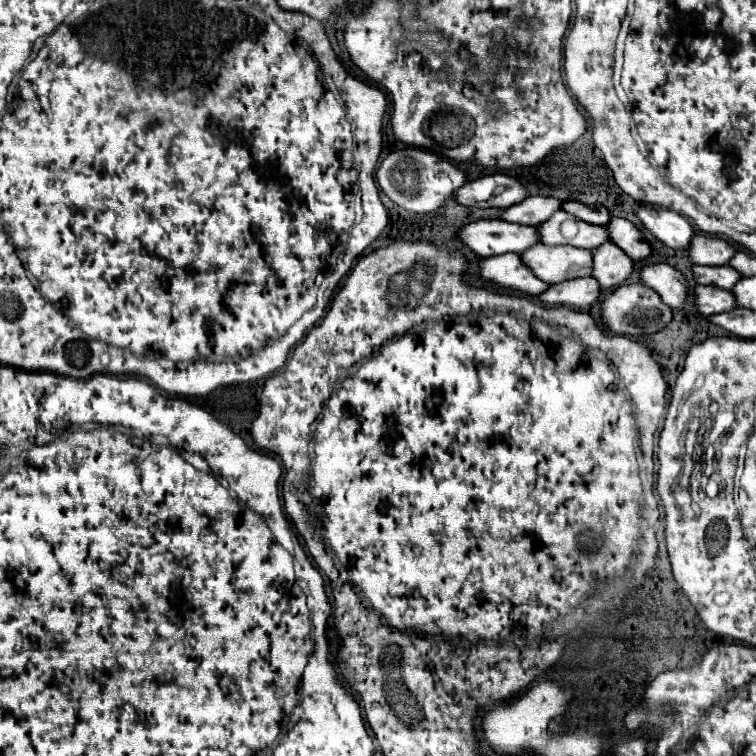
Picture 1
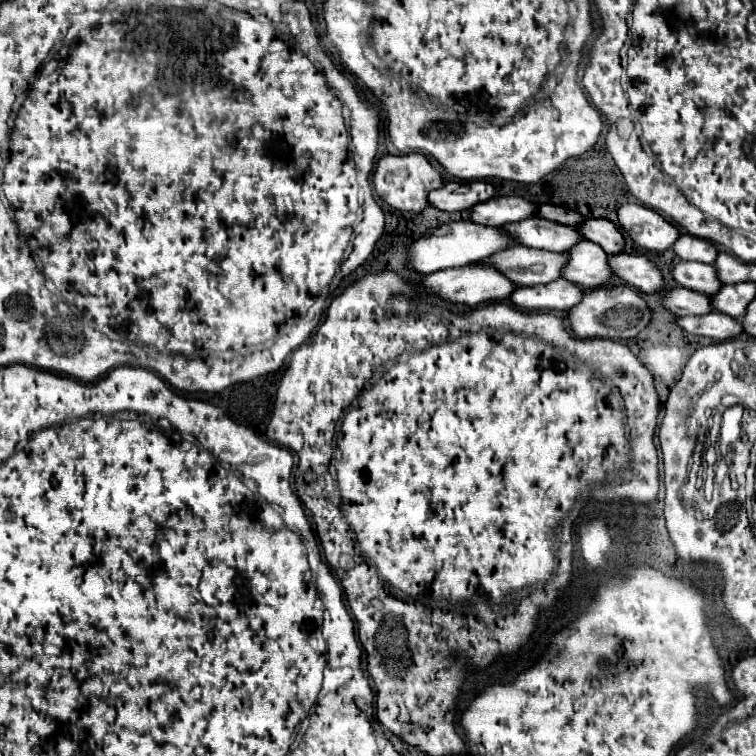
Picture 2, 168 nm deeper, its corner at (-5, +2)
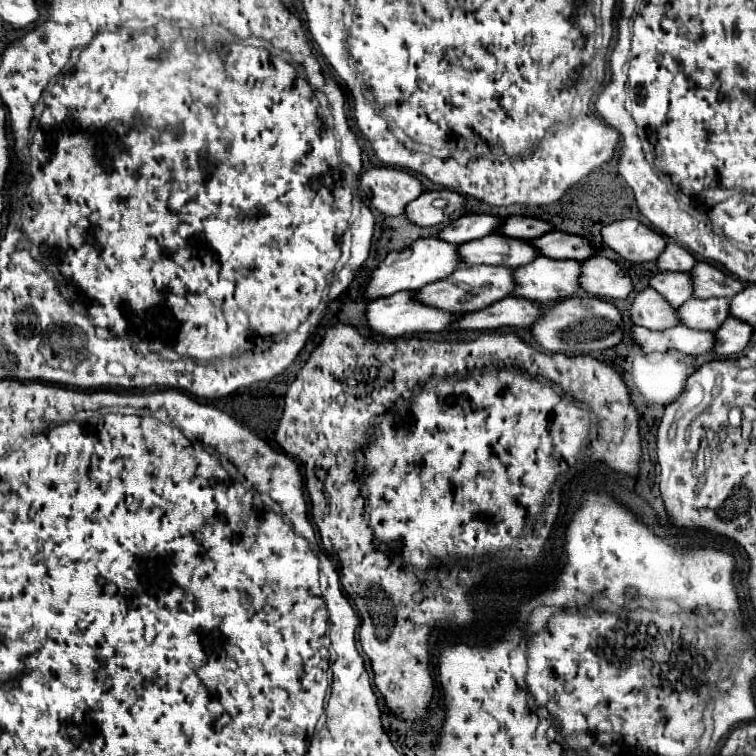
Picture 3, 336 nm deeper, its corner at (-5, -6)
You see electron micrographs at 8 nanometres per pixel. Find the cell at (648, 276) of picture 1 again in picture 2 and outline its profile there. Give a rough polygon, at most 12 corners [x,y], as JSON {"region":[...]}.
{"region":[[610,256],[614,274],[640,292],[666,288],[646,256]]}

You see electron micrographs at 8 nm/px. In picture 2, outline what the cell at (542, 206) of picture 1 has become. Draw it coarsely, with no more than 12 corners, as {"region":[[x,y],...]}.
{"region":[[498,196],[472,208],[470,220],[506,226],[538,214],[522,196]]}

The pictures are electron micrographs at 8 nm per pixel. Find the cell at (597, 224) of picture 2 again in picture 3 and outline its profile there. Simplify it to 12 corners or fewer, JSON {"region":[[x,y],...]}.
{"region":[[546,232],[530,244],[552,260],[590,258],[594,248],[576,234]]}

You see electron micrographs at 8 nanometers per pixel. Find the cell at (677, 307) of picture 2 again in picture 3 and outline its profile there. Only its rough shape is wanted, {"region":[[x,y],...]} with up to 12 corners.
{"region":[[650,288],[630,302],[632,324],[666,330],[678,324],[674,308]]}

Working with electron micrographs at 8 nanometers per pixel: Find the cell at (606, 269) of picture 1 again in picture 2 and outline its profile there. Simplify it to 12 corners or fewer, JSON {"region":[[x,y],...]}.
{"region":[[590,240],[570,250],[562,278],[586,290],[606,286],[610,256]]}

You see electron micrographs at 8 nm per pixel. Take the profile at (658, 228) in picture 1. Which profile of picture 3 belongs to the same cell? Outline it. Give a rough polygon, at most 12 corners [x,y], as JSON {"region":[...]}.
{"region":[[638,220],[606,224],[602,242],[628,262],[650,262],[664,236]]}

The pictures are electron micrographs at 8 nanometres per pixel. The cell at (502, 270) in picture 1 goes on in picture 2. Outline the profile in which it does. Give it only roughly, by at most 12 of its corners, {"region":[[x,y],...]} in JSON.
{"region":[[492,264],[448,268],[424,288],[474,306],[506,300],[518,288]]}

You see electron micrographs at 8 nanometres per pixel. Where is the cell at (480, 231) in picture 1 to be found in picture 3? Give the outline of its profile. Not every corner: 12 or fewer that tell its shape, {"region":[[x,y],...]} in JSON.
{"region":[[420,238],[390,252],[368,278],[370,302],[420,290],[458,268],[454,250]]}

